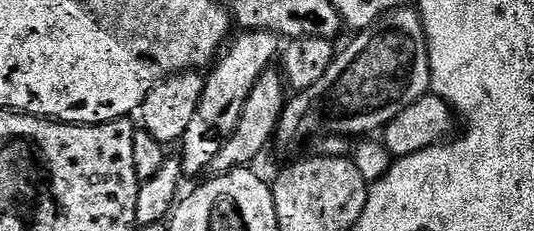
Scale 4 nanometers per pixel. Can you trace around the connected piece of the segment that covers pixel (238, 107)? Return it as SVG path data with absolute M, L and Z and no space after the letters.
M248 30L239 35L234 43L231 41L225 47L224 53L213 63L209 71L211 74L205 75L204 96L200 96L196 116L192 116L192 124L188 124L188 132L184 132L180 143L183 175L202 174L210 170L212 160L216 160L220 148L228 144L232 132L236 132L236 124L240 124L240 112L244 112L244 100L248 100L252 84L260 80L264 71L271 69L273 62L270 61L279 57L279 39L268 31Z

